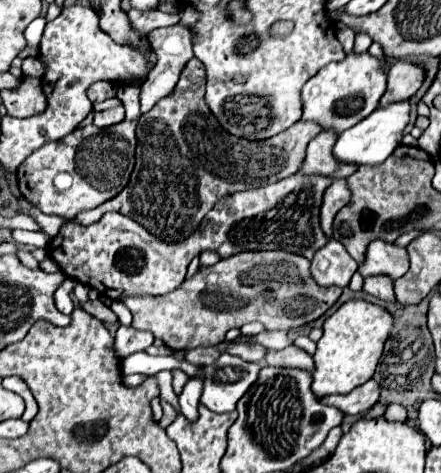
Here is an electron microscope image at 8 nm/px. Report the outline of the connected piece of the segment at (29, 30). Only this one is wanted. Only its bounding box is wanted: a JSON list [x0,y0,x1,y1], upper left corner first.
[24,17,46,49]

